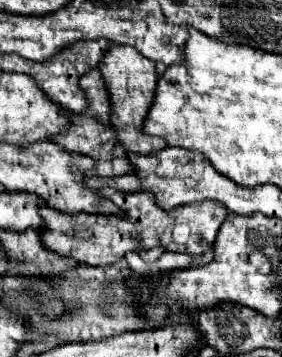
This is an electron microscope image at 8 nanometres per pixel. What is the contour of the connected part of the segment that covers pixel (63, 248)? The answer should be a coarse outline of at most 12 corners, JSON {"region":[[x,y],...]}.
{"region":[[98,189],[128,219],[42,207],[48,249],[86,265],[164,247],[202,255],[220,203],[162,211],[152,193]]}

